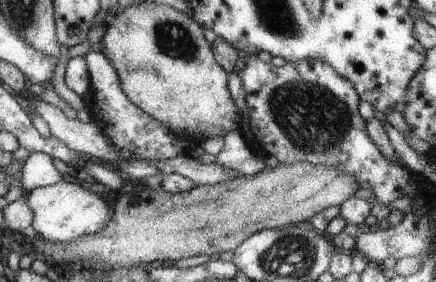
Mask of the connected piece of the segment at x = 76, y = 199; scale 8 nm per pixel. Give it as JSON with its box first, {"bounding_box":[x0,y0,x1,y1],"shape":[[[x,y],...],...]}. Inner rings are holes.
{"bounding_box":[26,177,113,243],"shape":[[[67,177],[59,183],[32,189],[26,199],[27,205],[33,211],[33,223],[29,230],[31,234],[43,237],[45,241],[69,243],[79,236],[97,233],[111,221],[113,215],[108,199],[101,194],[92,193]]]}

